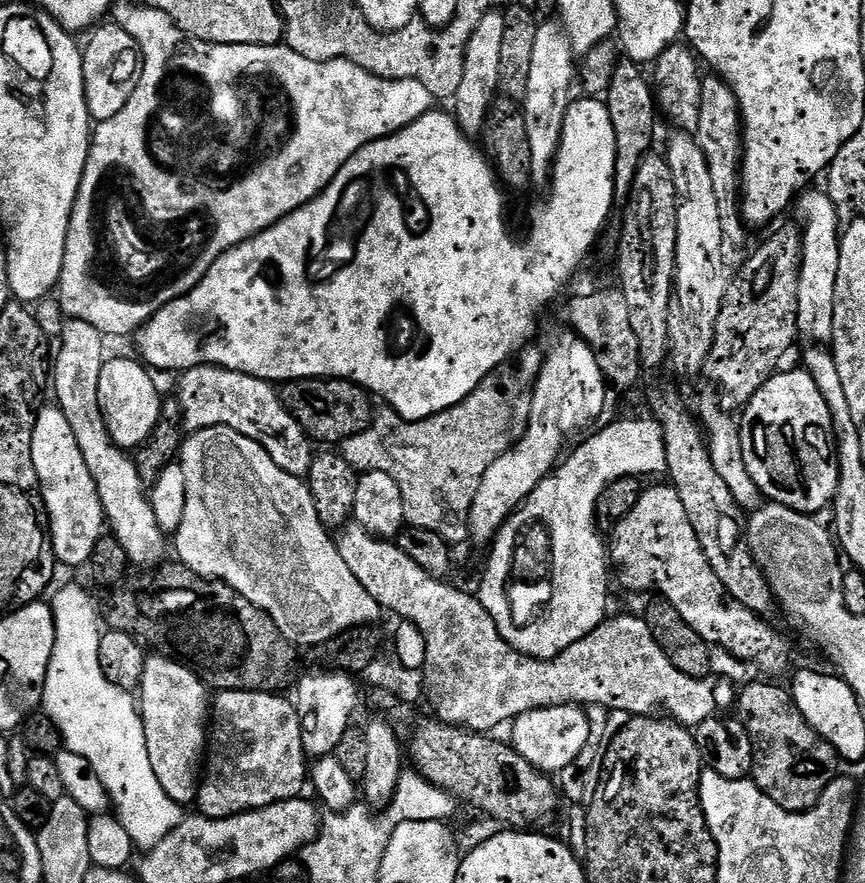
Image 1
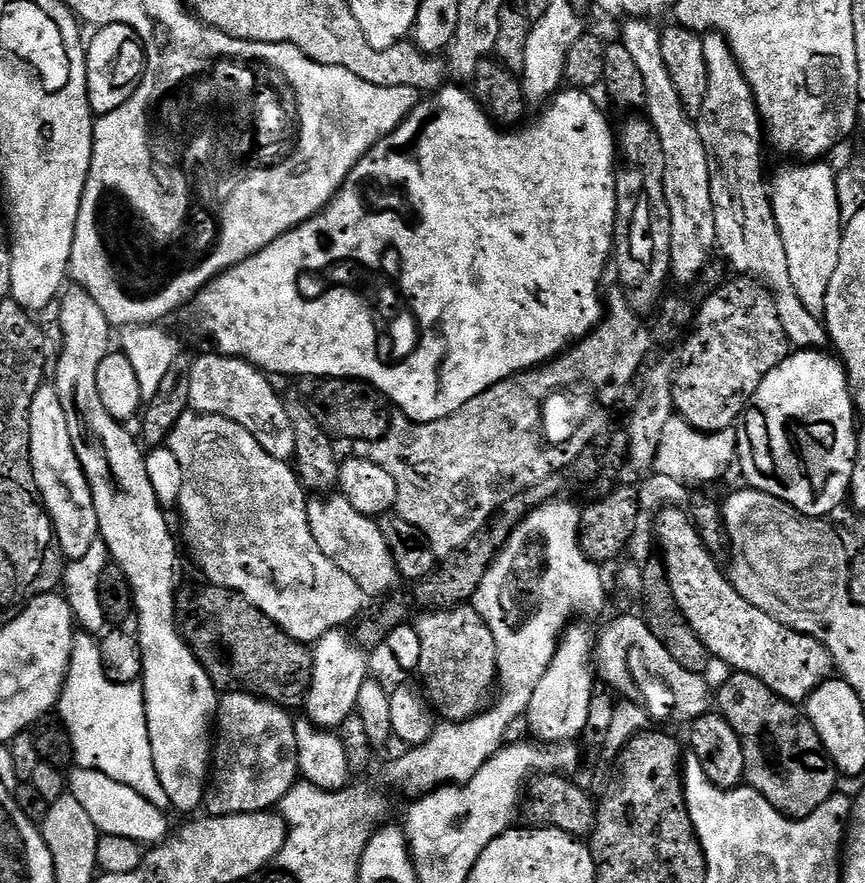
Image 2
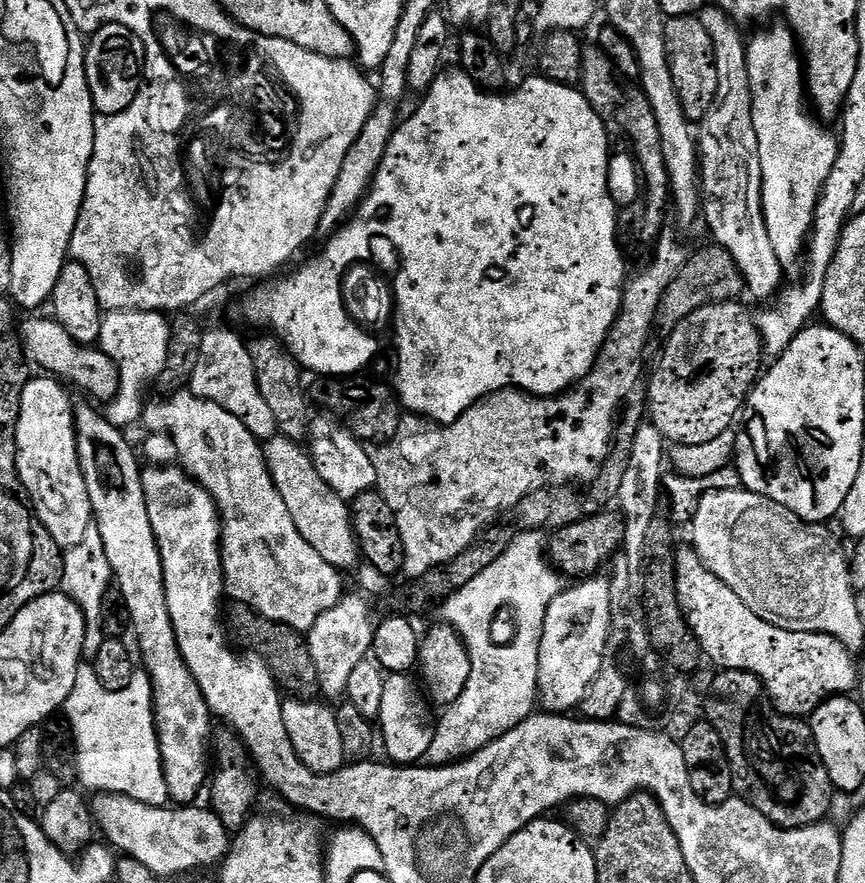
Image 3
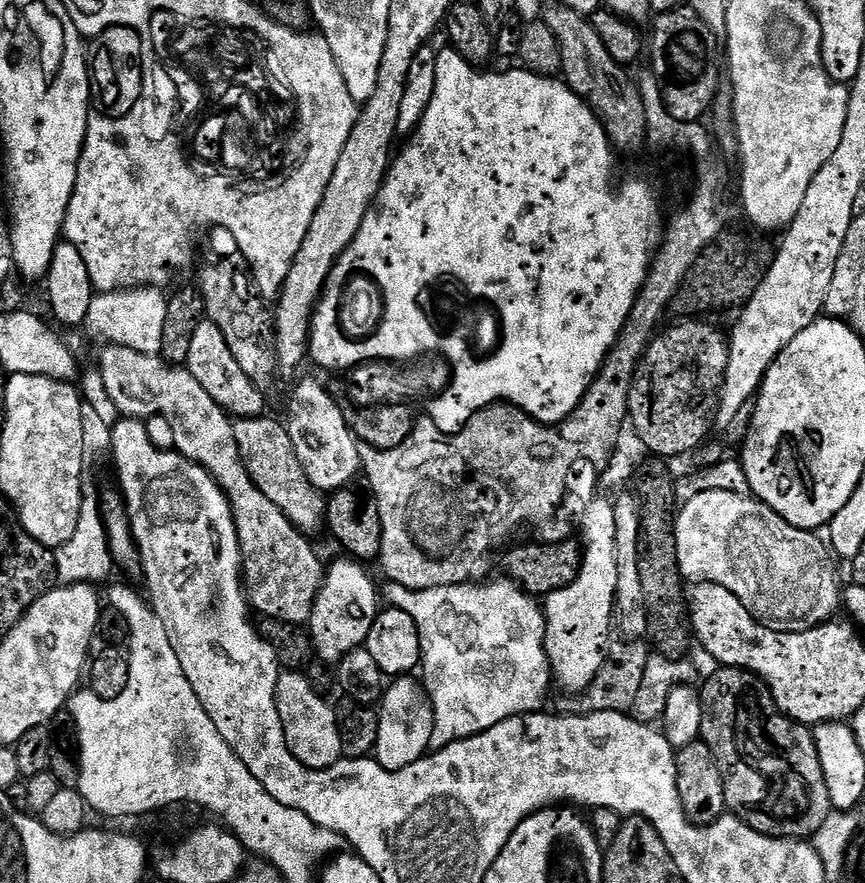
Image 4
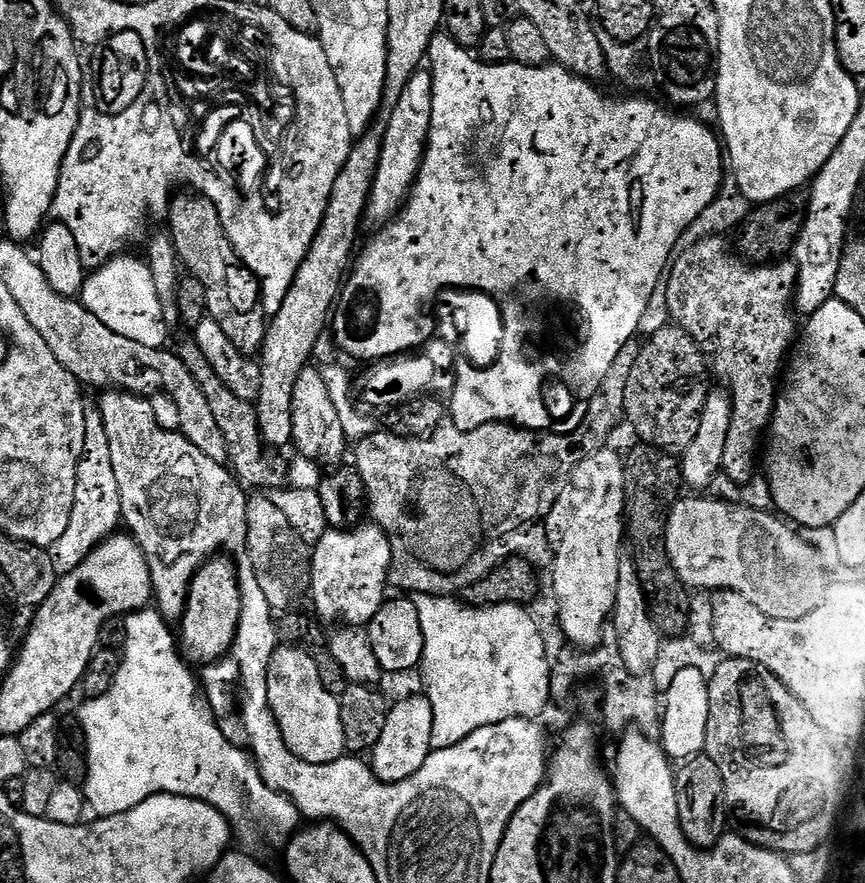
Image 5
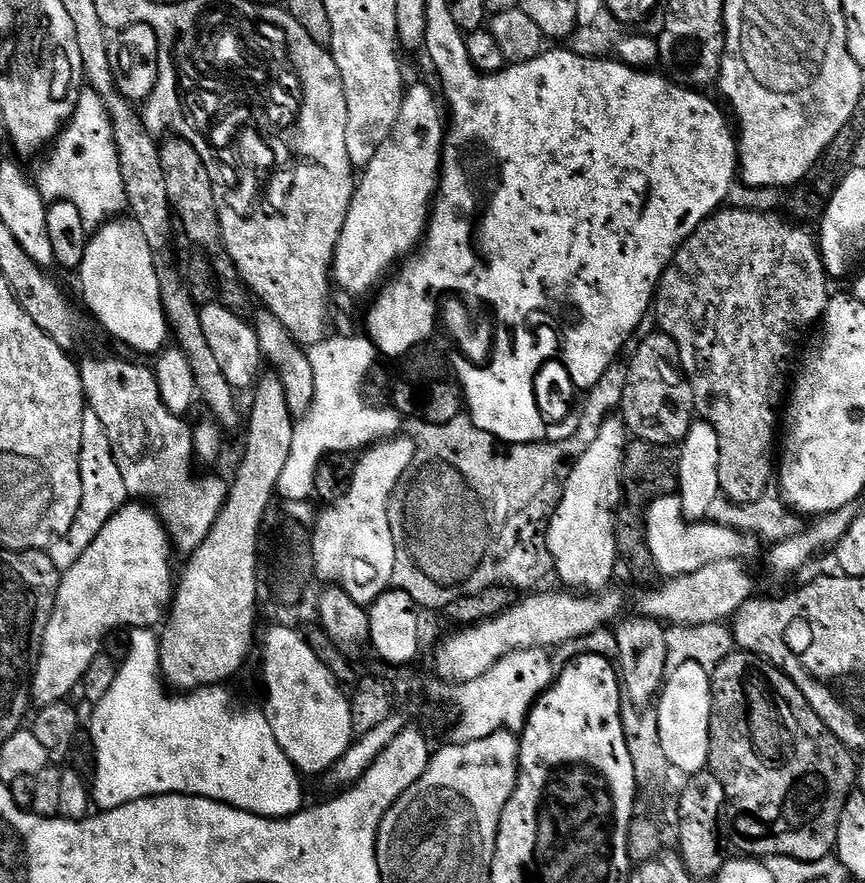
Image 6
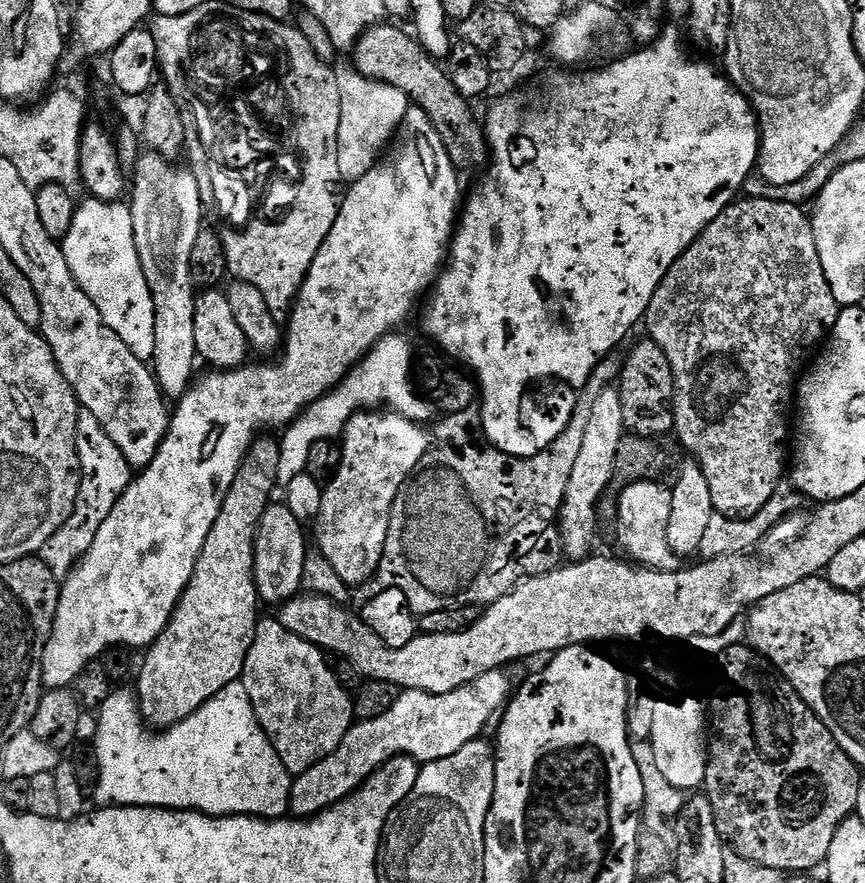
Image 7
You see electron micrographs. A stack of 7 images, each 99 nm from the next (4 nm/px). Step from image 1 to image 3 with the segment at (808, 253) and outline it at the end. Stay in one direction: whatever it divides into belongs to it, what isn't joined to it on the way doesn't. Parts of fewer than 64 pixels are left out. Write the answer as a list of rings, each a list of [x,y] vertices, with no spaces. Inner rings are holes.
[[[779,23],[773,28],[762,29],[753,40],[751,37],[747,41],[746,66],[752,91],[754,134],[758,134],[758,158],[762,166],[762,206],[766,230],[770,234],[770,242],[774,242],[774,252],[778,254],[780,263],[785,269],[792,270],[799,260],[801,263],[805,255],[816,217],[816,207],[820,201],[820,191],[824,188],[826,178],[830,178],[830,170],[838,158],[840,145],[837,133],[827,132],[824,129],[827,127],[810,111],[806,103],[806,73],[804,61],[798,51],[798,41],[787,23]]]

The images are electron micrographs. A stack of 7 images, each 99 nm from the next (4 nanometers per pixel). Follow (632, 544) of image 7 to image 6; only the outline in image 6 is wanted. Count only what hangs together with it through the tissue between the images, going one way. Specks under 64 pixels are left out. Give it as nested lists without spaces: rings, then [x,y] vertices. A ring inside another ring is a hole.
[[[679,495],[663,496],[647,505],[646,539],[657,573],[664,578],[685,576],[719,560],[748,562],[756,552],[757,537],[713,522],[689,522],[684,519]]]

